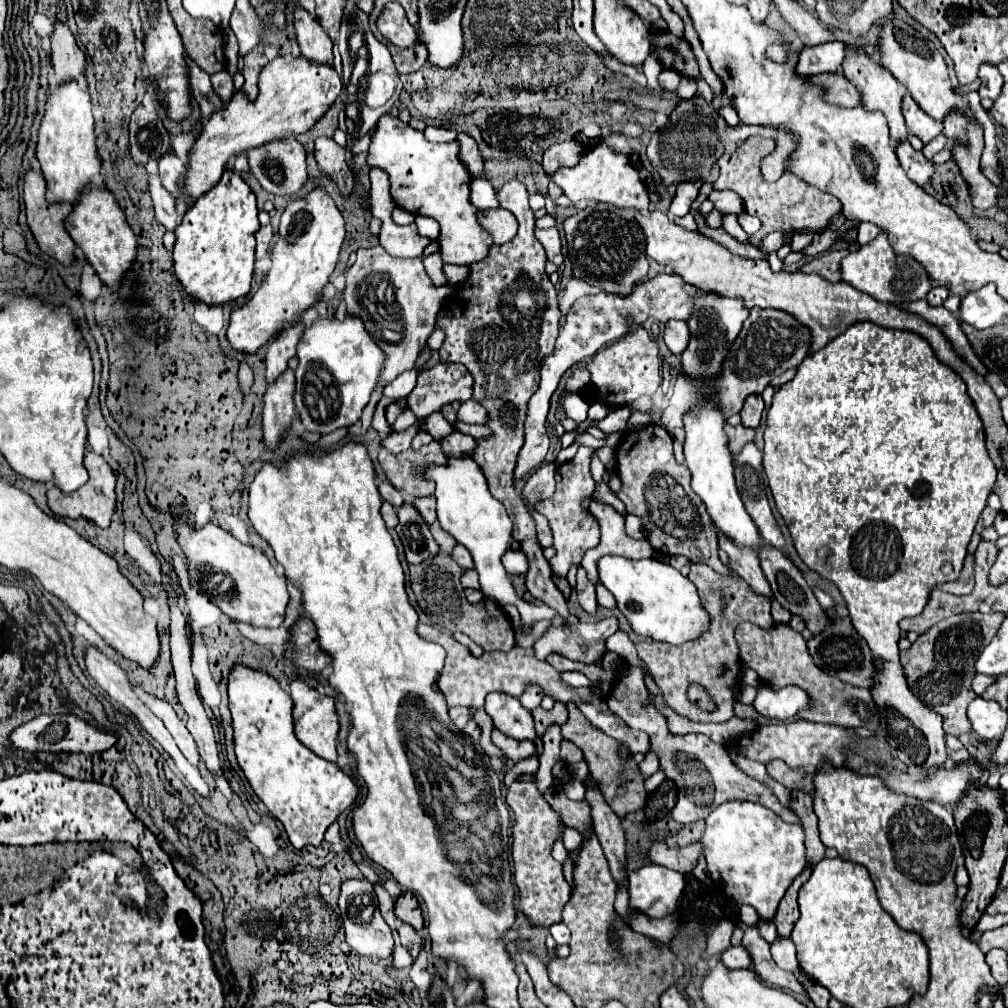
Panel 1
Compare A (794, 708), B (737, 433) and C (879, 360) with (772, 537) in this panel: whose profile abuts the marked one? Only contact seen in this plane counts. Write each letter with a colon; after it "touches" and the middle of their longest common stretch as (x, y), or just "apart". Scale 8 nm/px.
A: apart
B: touches (742, 446)
C: touches (764, 471)

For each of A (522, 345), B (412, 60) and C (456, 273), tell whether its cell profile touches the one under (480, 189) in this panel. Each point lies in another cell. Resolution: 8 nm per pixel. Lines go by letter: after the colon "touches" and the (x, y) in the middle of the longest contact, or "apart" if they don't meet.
A: touches (497, 199)
B: apart
C: apart

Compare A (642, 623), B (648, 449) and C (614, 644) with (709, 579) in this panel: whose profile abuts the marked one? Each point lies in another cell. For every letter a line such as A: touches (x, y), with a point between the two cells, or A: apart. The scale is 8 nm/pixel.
A: touches (701, 633)
B: touches (711, 568)
C: touches (638, 656)

